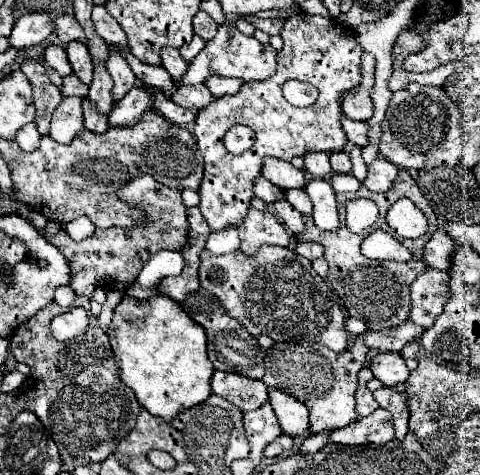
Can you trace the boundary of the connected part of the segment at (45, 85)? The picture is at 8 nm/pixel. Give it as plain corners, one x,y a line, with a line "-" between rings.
24,60
20,70
26,74
26,78
32,84
32,92
34,92
34,108
36,108
36,124
38,124
38,132
42,136
48,134
48,126
50,126
50,118
52,112
56,110
56,106
62,102
60,100
60,92
58,88
50,82
44,66
36,60

